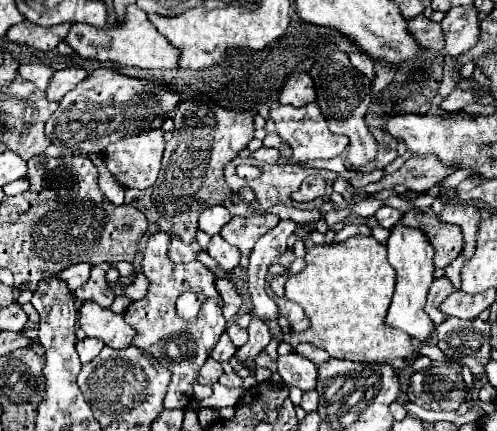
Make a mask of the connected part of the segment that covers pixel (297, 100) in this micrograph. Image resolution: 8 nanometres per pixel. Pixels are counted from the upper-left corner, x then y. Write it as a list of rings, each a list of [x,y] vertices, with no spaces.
[[[293,74],[285,82],[281,90],[279,104],[291,104],[291,106],[305,106],[309,102],[315,102],[317,94],[313,88],[313,78],[309,74]]]

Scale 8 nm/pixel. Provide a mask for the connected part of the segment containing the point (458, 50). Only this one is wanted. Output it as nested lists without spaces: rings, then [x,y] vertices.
[[[459,6],[459,8],[451,8],[443,22],[441,22],[441,30],[445,36],[445,46],[441,50],[439,56],[459,56],[465,50],[473,48],[479,36],[477,30],[477,10],[475,6]]]

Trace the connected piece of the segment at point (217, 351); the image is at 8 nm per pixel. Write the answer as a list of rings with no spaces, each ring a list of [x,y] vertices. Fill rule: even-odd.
[[[223,334],[221,340],[219,340],[219,344],[211,350],[211,358],[215,358],[217,362],[227,362],[235,352],[237,352],[237,348],[231,344],[229,336]]]

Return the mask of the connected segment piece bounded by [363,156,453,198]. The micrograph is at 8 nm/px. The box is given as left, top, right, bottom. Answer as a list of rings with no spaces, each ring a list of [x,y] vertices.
[[[411,156],[397,172],[385,174],[379,182],[367,184],[363,190],[369,198],[373,198],[381,190],[395,188],[397,184],[403,184],[409,190],[423,192],[441,182],[451,172],[453,168],[441,168],[441,164],[437,164],[437,156],[425,156],[425,160],[417,160],[415,156]]]

